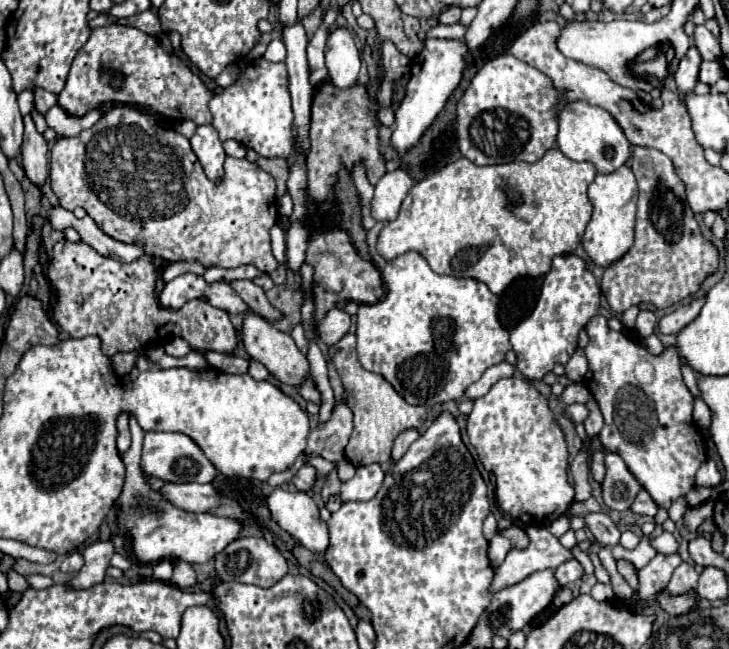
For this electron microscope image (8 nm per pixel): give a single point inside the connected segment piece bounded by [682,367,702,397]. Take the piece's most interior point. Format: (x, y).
(690, 378)

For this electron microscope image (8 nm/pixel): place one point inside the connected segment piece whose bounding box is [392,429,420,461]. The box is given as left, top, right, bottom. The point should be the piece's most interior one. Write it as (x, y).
(406, 438)

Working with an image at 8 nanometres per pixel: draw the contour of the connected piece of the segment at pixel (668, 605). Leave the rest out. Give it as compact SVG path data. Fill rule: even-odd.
M662 591L658 595L658 603L664 611L668 611L670 615L682 615L682 613L688 613L694 609L694 601L696 601L696 591L690 591L686 595L678 595L678 597L672 597L668 595L666 591Z

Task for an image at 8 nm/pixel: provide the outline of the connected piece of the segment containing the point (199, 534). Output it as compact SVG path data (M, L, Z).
M134 417L130 419L130 431L132 431L132 447L122 457L126 465L126 481L116 501L116 525L130 539L136 561L142 565L154 565L164 559L180 559L194 565L214 559L216 553L220 553L228 543L238 539L242 525L236 519L224 519L210 513L182 511L168 499L164 499L160 491L152 489L140 471L144 431L138 427Z

